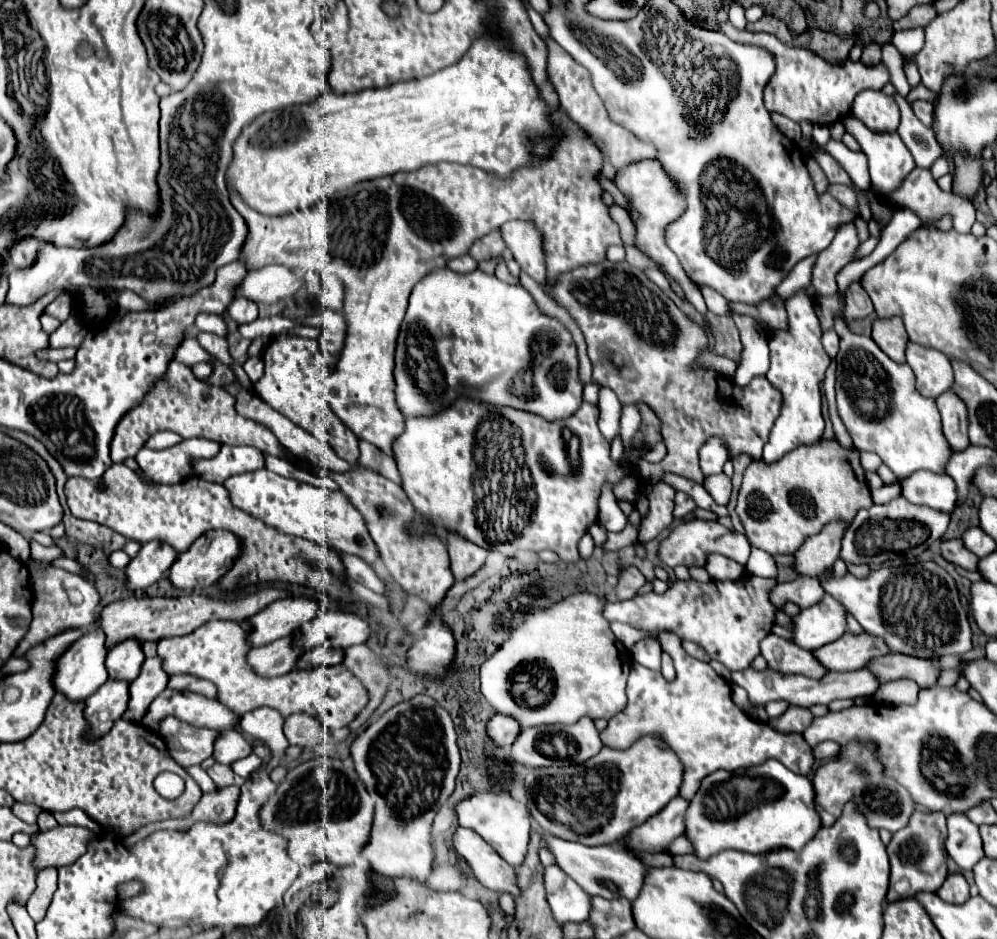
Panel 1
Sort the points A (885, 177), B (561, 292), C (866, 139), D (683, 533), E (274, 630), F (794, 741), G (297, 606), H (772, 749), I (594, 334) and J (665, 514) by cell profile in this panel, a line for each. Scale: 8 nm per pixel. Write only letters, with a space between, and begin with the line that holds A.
A C
B I
D
E G
F H
J

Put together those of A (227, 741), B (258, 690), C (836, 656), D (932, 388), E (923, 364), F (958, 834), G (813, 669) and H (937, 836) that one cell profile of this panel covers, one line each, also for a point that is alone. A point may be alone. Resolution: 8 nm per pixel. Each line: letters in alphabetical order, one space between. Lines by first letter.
A
B
C
D E
F
G
H

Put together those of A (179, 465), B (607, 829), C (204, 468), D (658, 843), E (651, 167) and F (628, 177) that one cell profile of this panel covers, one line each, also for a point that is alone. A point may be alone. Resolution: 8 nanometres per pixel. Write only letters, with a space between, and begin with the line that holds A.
A
B
C
D
E F

